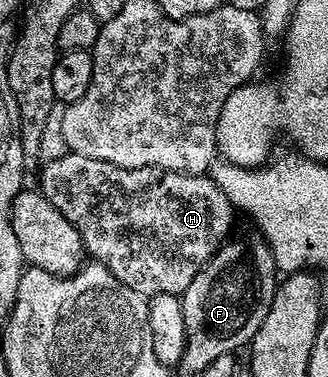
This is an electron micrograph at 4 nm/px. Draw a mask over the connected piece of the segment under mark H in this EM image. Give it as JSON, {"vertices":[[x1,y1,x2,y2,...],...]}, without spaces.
{"vertices":[[66,152,60,158,55,158,44,163,46,166,41,170,41,184,39,190,78,229,79,236,82,237,84,249,90,259,102,262,127,288,135,292,152,296,155,294,175,294,182,295,185,289,195,280,195,276,204,268,212,258,214,252,230,237,229,229,233,226,233,214,235,207,223,196,220,188,213,183,212,177,205,174,180,174,174,170,157,170,154,166,147,168,119,168,115,164,107,164,103,160,91,160,87,156,79,156,72,152]]}

